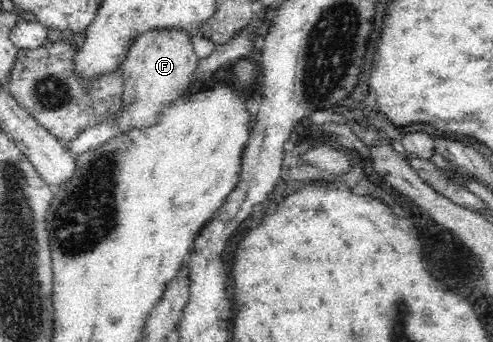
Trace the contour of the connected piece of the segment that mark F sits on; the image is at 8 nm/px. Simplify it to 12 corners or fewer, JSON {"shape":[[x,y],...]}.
{"shape":[[155,27],[133,39],[115,132],[153,124],[189,93],[194,36]]}

